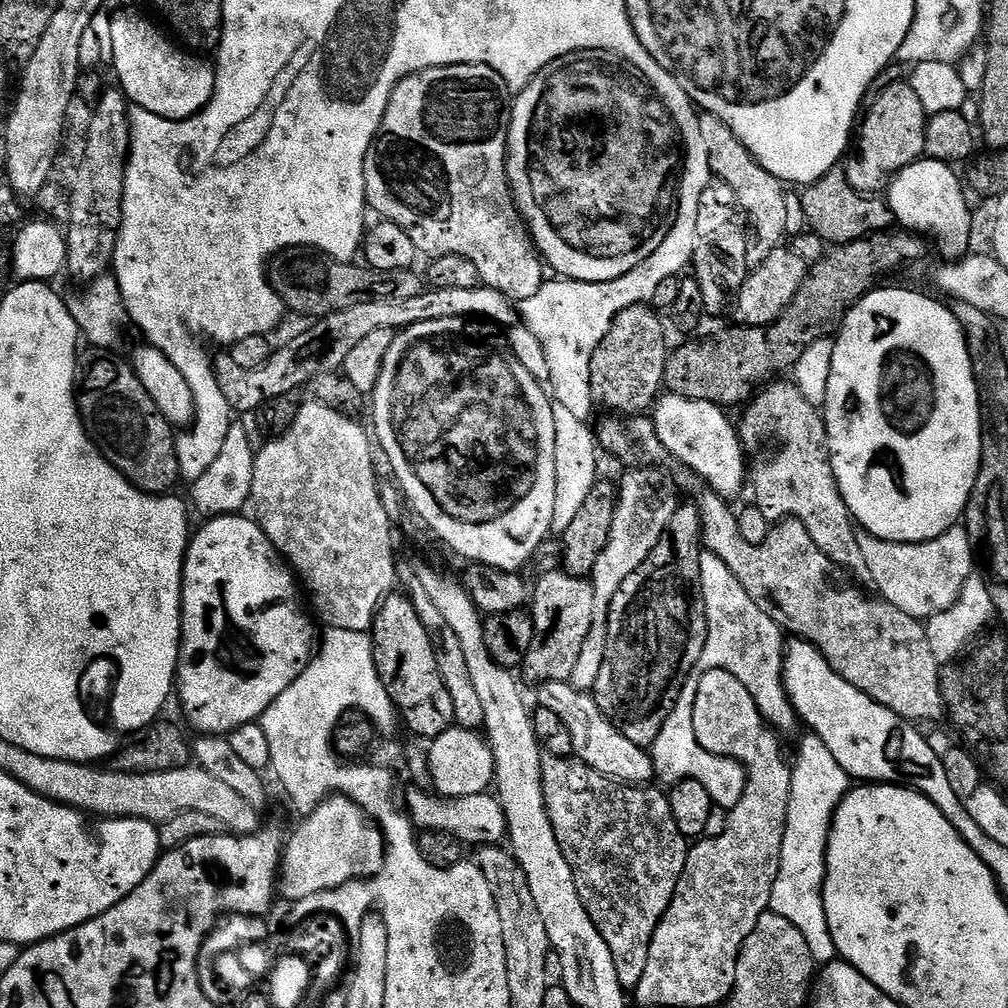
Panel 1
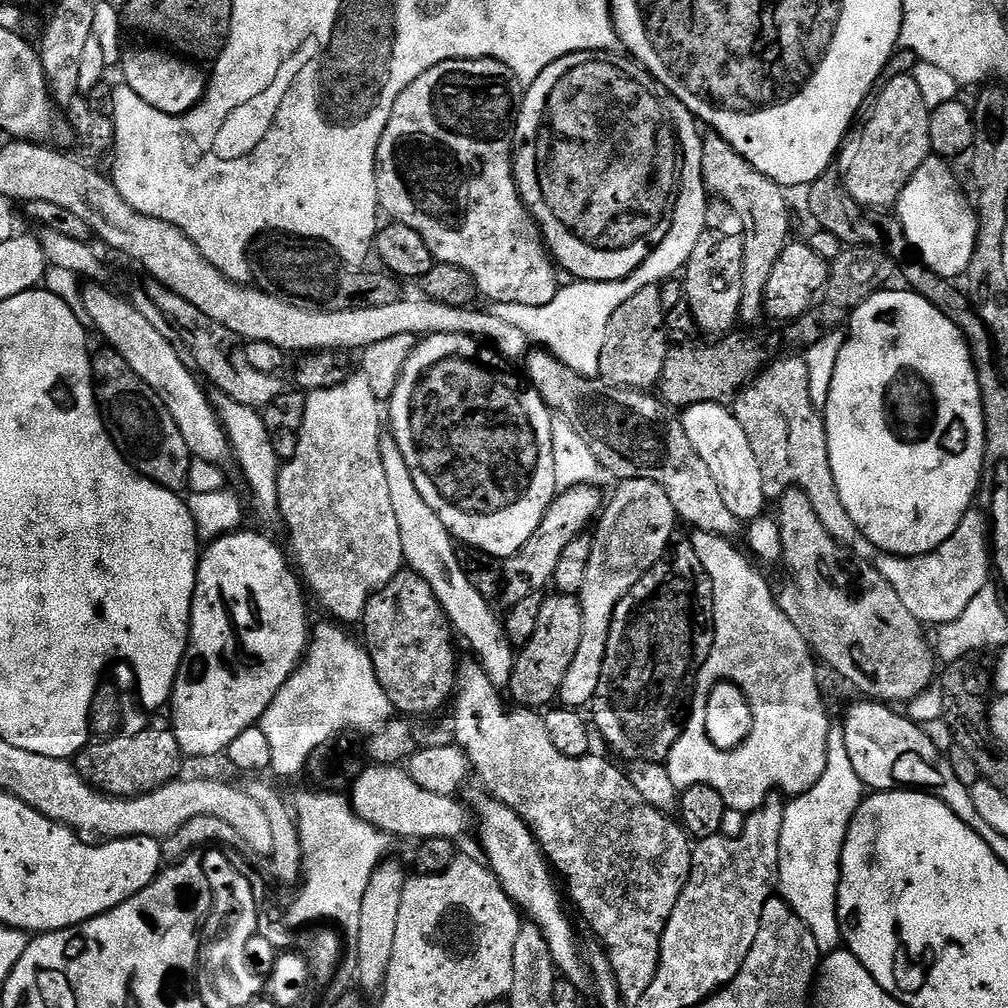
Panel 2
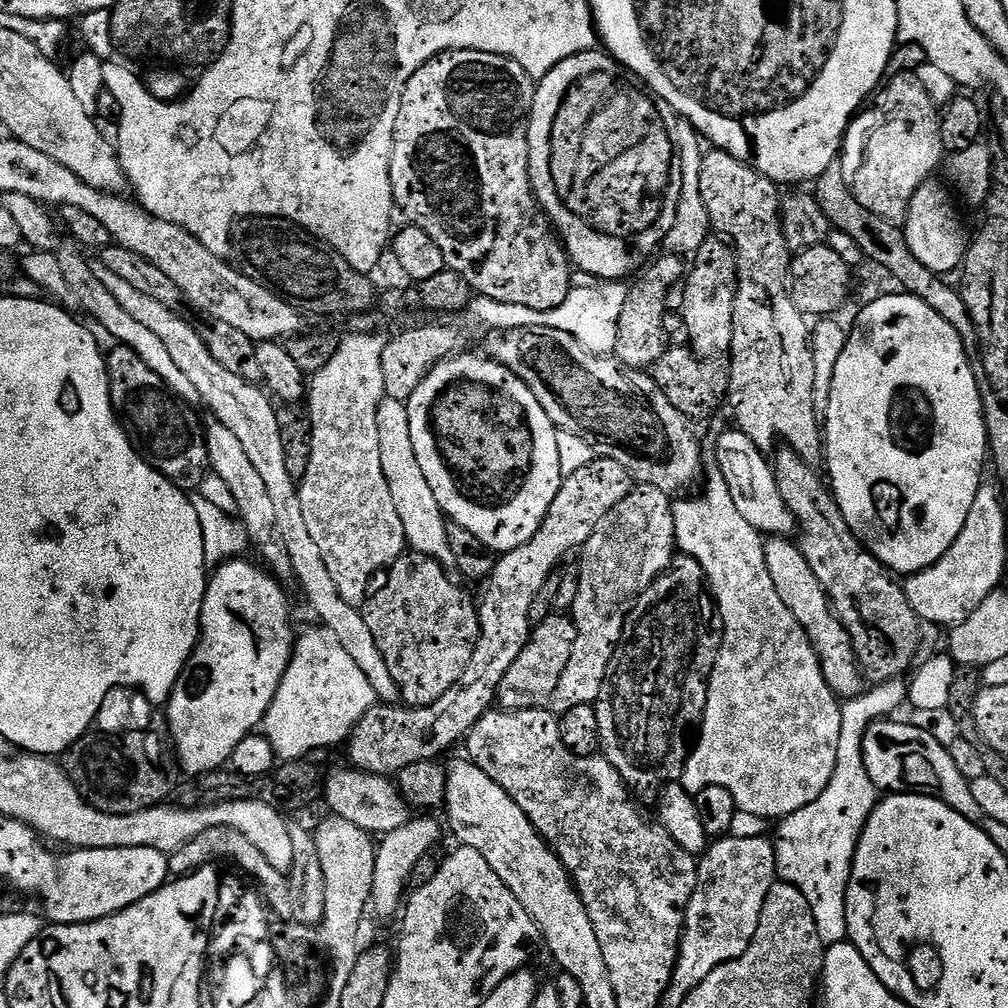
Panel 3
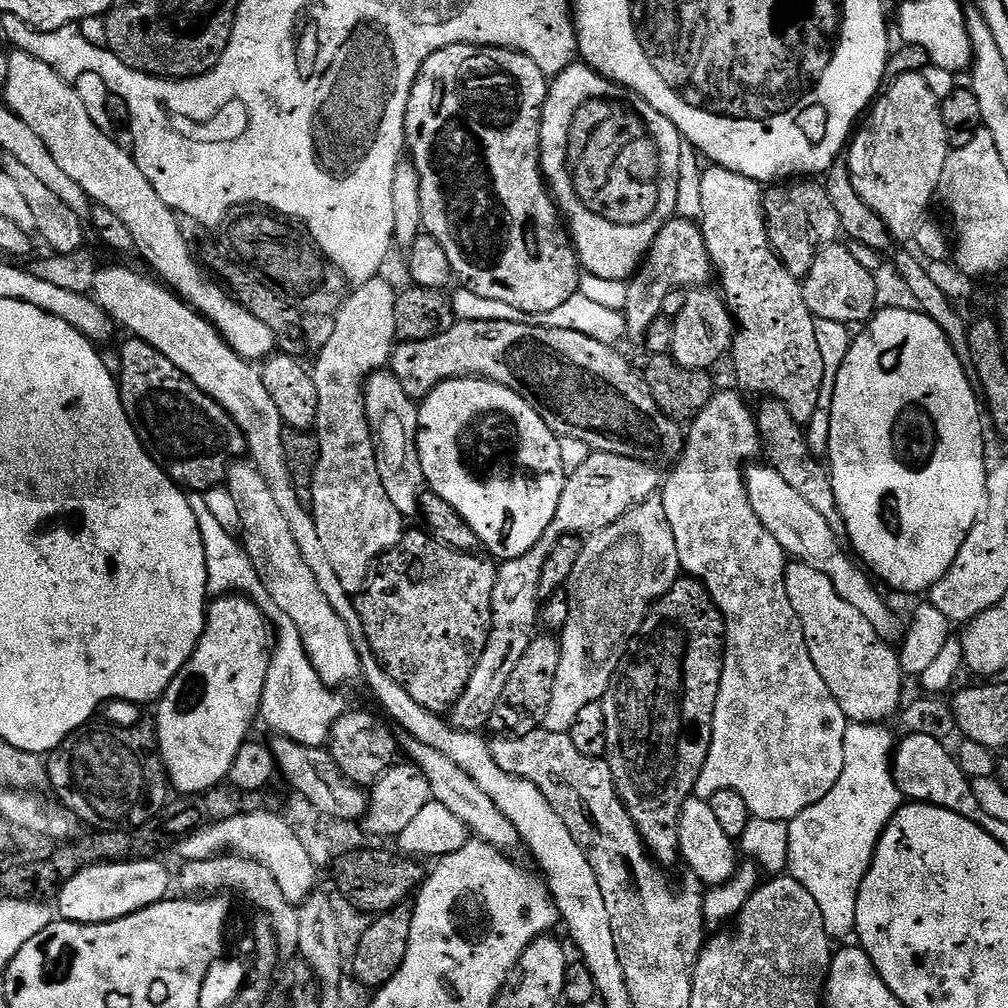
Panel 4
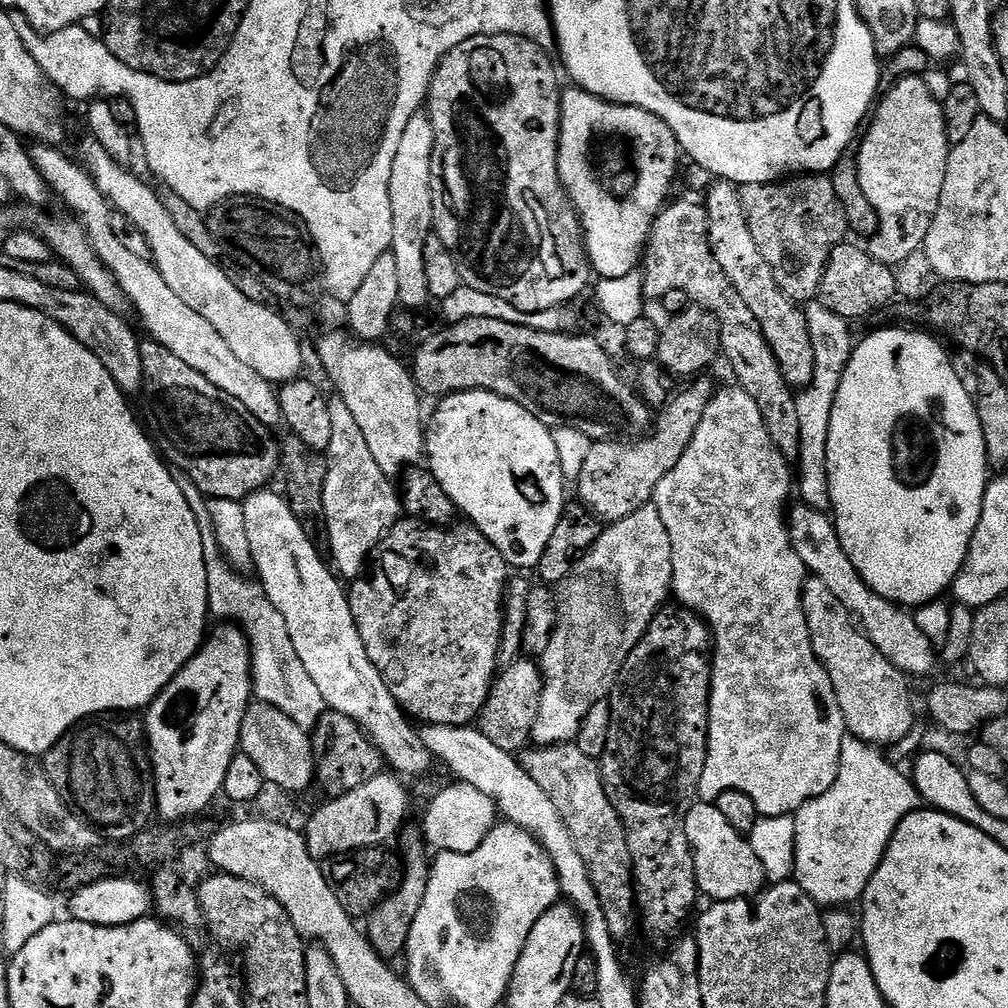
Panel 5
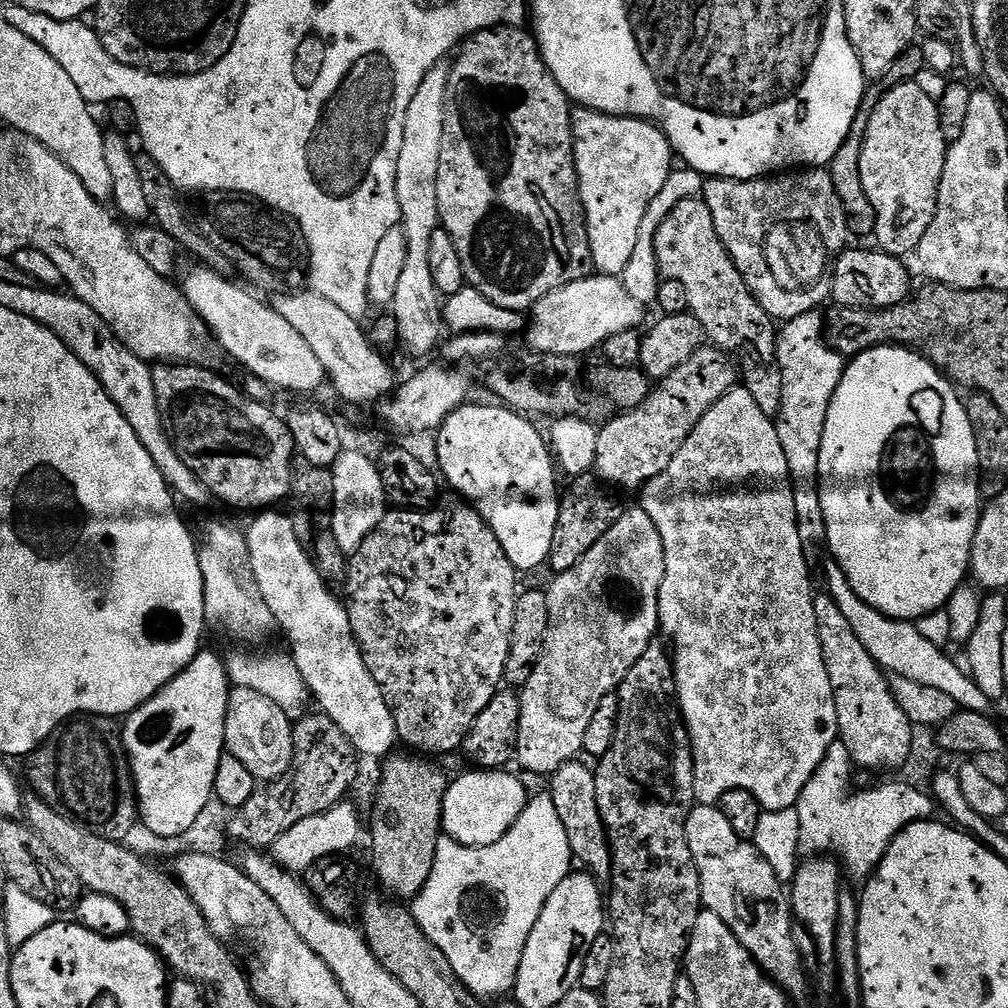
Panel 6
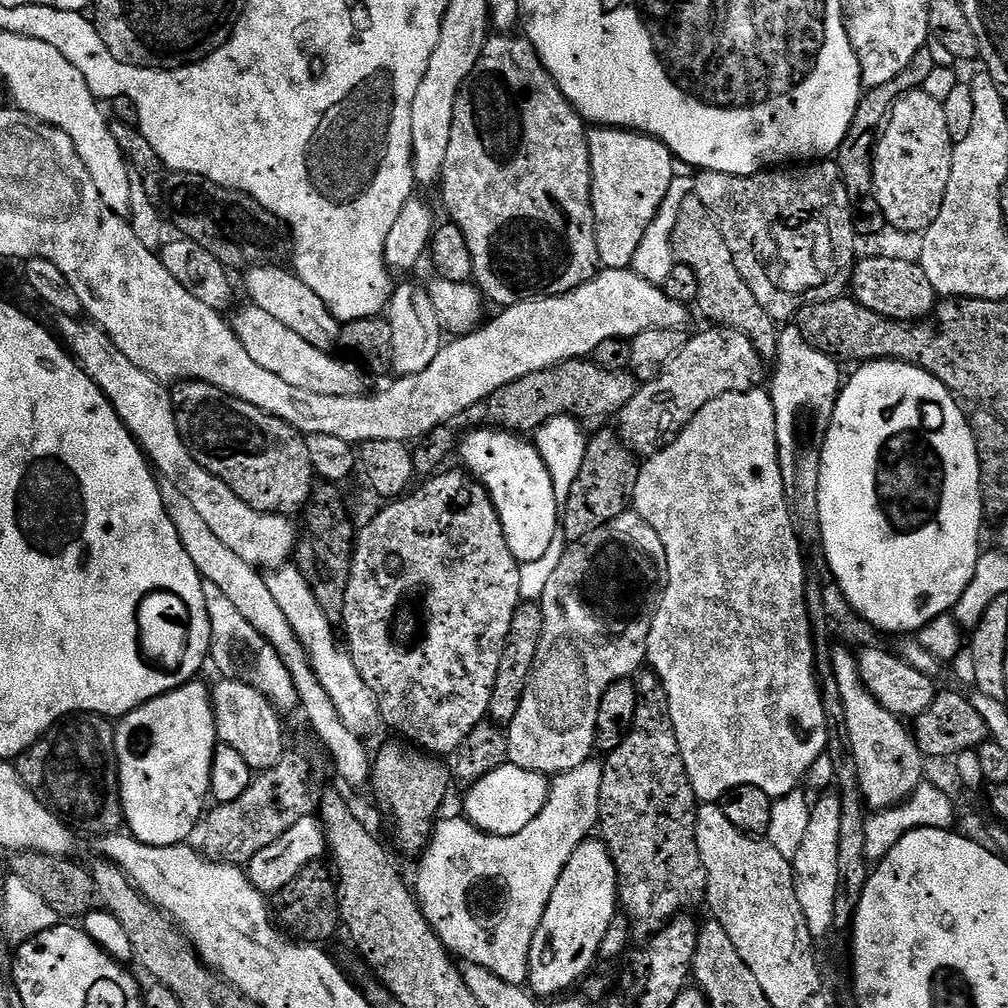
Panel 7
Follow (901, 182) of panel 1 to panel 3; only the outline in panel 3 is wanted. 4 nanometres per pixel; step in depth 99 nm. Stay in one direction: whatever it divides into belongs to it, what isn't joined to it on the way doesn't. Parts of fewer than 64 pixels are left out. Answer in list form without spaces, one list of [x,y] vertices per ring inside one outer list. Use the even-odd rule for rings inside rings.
[[[930,179],[917,190],[910,202],[908,217],[905,218],[902,227],[907,245],[910,246],[918,262],[922,262],[936,275],[946,276],[949,275],[948,272],[955,273],[963,265],[970,238],[960,220],[960,212],[956,209],[957,201],[953,193],[947,187],[944,189],[942,185],[936,183],[935,179]]]

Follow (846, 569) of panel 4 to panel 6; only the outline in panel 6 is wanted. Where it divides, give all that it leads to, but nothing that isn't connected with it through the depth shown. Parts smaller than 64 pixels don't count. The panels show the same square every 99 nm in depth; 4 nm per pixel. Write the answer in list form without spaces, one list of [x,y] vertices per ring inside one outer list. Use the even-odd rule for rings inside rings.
[[[828,562],[824,572],[828,575],[827,595],[832,596],[834,602],[838,602],[838,610],[842,610],[842,618],[846,618],[846,622],[850,622],[850,630],[854,630],[854,634],[858,634],[858,642],[862,642],[862,646],[866,646],[866,654],[870,654],[870,658],[874,658],[876,665],[884,669],[885,673],[910,678],[910,682],[918,682],[921,686],[942,690],[942,694],[954,698],[957,709],[966,712],[987,713],[988,708],[993,707],[994,701],[986,698],[986,694],[982,694],[982,690],[978,690],[978,686],[972,681],[971,676],[962,674],[954,666],[951,655],[945,649],[934,646],[934,642],[930,642],[926,638],[922,638],[922,634],[918,634],[915,623],[907,620],[892,620],[886,614],[874,610],[874,606],[862,602],[862,598],[858,598],[858,594],[854,594],[846,574],[840,569],[839,564]]]

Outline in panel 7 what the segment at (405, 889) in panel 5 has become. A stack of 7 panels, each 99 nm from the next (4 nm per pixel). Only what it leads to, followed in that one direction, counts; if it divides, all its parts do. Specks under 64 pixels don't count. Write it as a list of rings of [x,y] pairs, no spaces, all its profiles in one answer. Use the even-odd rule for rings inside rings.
[[[396,740],[386,741],[377,752],[375,749],[372,756],[370,789],[372,788],[381,810],[388,815],[388,820],[392,823],[392,840],[396,843],[397,850],[416,858],[423,853],[424,849],[428,847],[429,840],[432,839],[432,829],[438,820],[436,811],[439,810],[440,803],[447,798],[448,787],[453,787],[454,781],[448,765],[443,759],[425,752],[423,748],[418,748],[415,744]]]

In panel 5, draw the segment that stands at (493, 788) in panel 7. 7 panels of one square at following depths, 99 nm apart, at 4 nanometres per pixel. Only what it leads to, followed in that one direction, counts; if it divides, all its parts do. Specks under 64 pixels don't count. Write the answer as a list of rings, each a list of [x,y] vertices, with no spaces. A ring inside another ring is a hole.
[[[452,782],[449,788],[444,788],[428,804],[428,813],[422,823],[422,836],[429,845],[436,850],[470,854],[478,850],[493,828],[498,823],[498,809],[486,794],[474,790],[474,786]]]

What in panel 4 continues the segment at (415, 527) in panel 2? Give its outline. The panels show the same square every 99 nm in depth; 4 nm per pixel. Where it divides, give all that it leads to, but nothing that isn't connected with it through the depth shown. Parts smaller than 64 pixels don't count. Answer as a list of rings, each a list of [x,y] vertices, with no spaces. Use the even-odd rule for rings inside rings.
[[[381,370],[372,373],[364,386],[364,405],[368,415],[368,425],[372,431],[372,442],[376,446],[376,461],[378,462],[378,474],[382,478],[382,486],[386,486],[386,495],[390,502],[406,518],[412,518],[420,510],[420,493],[425,491],[426,481],[422,474],[422,466],[416,449],[416,435],[420,429],[420,410],[417,401],[412,400],[406,390],[402,390],[402,382],[390,370]]]

